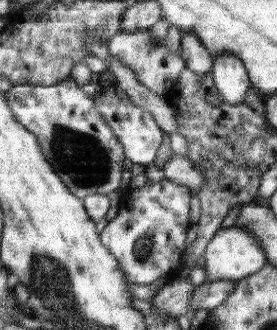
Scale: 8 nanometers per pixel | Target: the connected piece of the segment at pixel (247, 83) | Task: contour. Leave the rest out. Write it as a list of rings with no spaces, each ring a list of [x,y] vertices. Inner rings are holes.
[[[232,51],[218,55],[215,60],[216,68],[213,73],[224,97],[234,104],[249,101],[255,85],[246,61]]]

